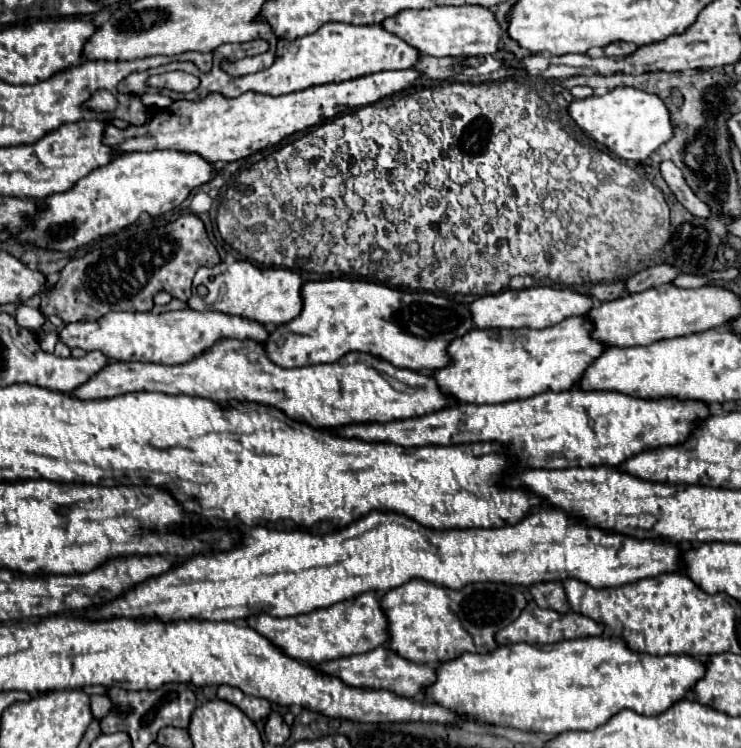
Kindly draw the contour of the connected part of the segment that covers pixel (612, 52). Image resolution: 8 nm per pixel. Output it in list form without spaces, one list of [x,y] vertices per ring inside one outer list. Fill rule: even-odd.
[[[617,41],[617,43],[607,45],[603,51],[607,57],[629,57],[635,51],[635,45],[625,43],[625,41]]]

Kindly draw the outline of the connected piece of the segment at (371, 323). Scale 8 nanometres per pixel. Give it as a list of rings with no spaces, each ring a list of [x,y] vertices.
[[[309,281],[303,285],[301,297],[301,315],[287,325],[279,325],[265,341],[269,359],[279,367],[331,363],[351,351],[365,351],[387,359],[395,367],[427,373],[443,369],[451,361],[447,345],[475,327],[469,307],[463,303],[427,291],[393,289],[373,281]]]

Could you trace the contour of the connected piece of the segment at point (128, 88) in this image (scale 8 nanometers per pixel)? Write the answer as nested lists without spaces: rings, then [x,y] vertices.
[[[145,71],[145,73],[133,73],[133,75],[129,75],[127,79],[123,79],[121,83],[119,83],[119,91],[121,93],[129,93],[129,95],[141,95],[141,93],[149,93],[149,91],[153,91],[153,89],[149,89],[147,85],[145,85],[145,79],[149,77],[149,73]]]

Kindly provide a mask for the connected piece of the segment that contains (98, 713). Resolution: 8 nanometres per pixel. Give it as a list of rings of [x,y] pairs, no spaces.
[[[93,695],[91,697],[91,711],[93,711],[93,717],[97,721],[101,721],[107,713],[111,713],[111,709],[115,709],[117,705],[107,697],[107,695]]]

